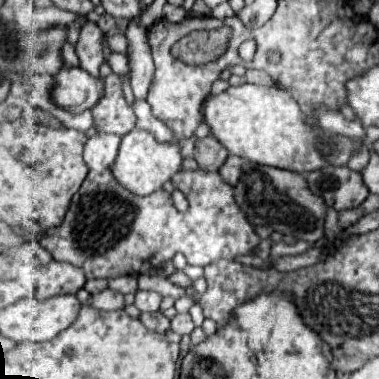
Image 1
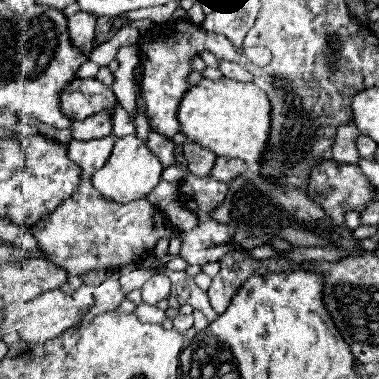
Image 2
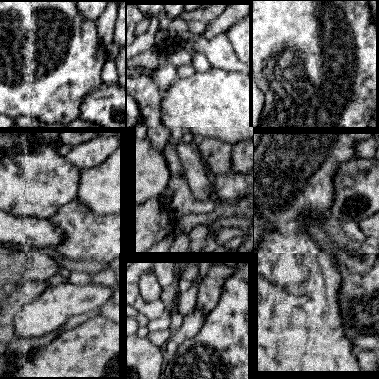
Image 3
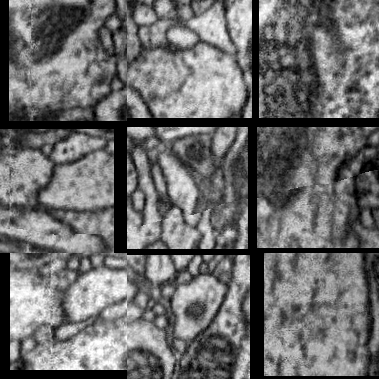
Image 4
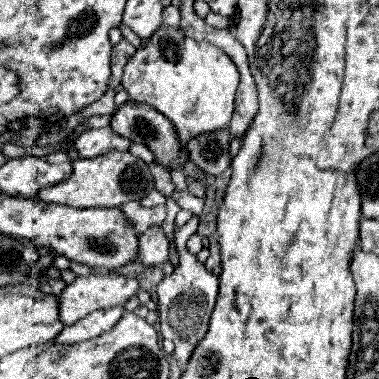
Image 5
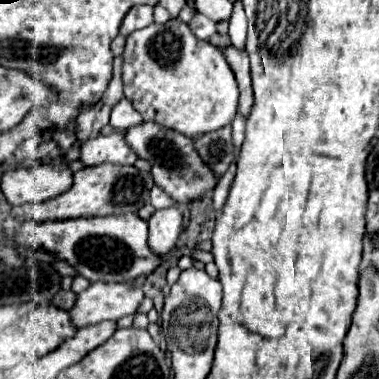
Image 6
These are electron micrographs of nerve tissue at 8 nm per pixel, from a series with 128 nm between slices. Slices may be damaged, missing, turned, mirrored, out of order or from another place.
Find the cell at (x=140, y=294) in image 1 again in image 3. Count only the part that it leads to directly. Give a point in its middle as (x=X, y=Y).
(x=151, y=291)

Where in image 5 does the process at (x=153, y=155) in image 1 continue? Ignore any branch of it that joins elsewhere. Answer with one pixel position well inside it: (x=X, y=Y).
(x=109, y=182)

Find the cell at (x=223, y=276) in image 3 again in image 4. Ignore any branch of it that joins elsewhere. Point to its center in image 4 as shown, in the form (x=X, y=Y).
(x=223, y=272)

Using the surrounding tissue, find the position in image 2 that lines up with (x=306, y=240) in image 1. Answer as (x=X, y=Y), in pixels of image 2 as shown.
(x=315, y=236)

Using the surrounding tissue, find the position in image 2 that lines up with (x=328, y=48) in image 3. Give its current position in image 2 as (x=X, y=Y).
(x=322, y=52)

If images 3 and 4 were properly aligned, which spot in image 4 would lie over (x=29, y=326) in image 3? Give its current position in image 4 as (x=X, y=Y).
(x=56, y=318)

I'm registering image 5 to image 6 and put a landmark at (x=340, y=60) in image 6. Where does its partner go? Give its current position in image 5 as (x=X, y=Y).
(x=342, y=70)

